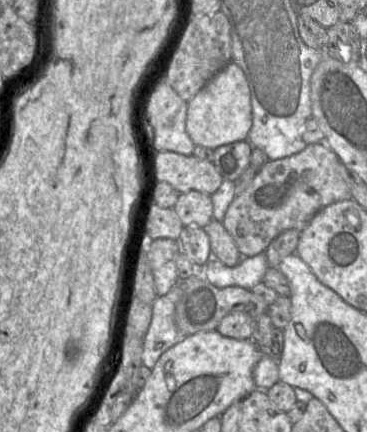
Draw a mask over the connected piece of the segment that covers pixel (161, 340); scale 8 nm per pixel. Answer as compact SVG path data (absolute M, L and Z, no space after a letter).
M178 277L178 283L175 284L168 293L157 296L152 304L152 317L148 330L143 338L142 364L149 369L152 369L163 352L178 343L183 337L178 330L175 320L174 312L175 305L181 297L181 281Z

